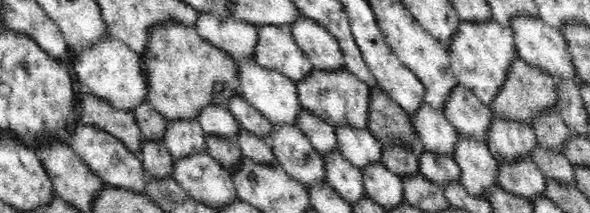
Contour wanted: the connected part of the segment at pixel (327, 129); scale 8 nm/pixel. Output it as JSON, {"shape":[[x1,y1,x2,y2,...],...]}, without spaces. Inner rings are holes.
{"shape":[[302,109,297,126,305,133,305,136,322,156,339,149,334,126,319,119,319,117,313,115,313,112]]}

